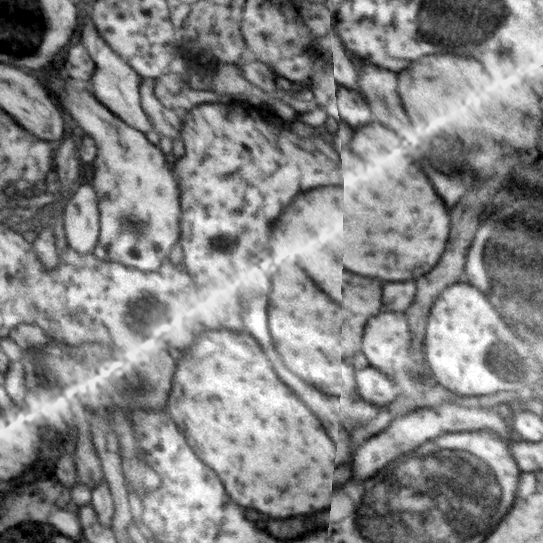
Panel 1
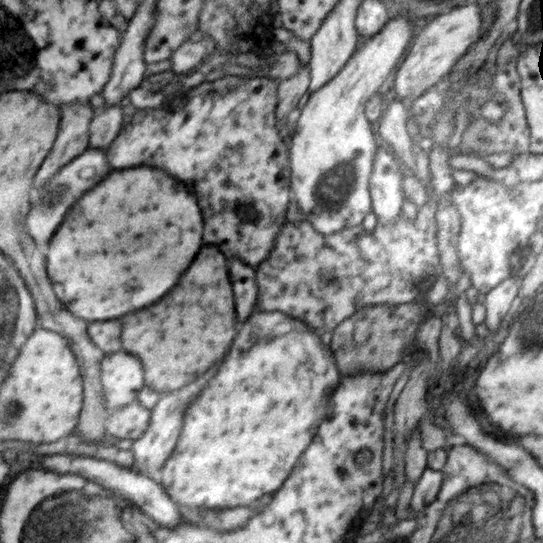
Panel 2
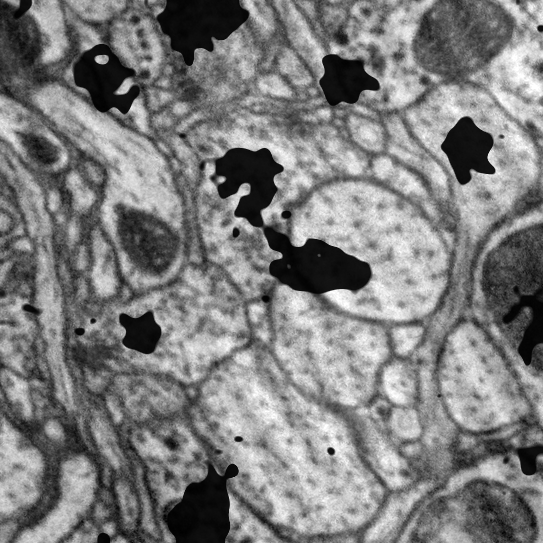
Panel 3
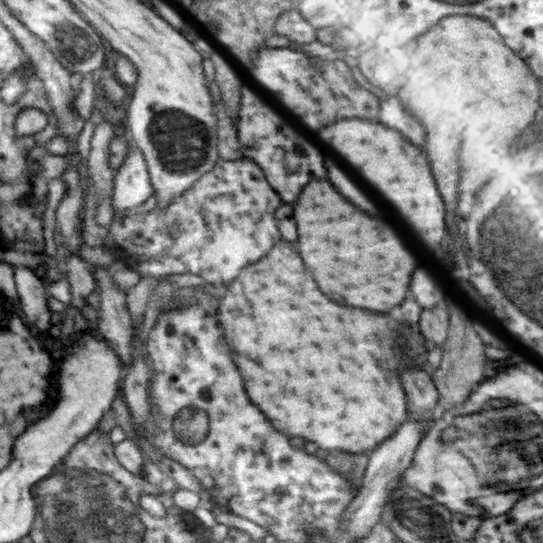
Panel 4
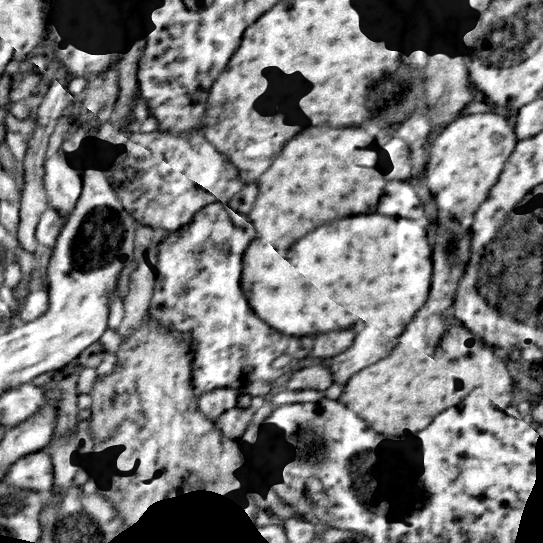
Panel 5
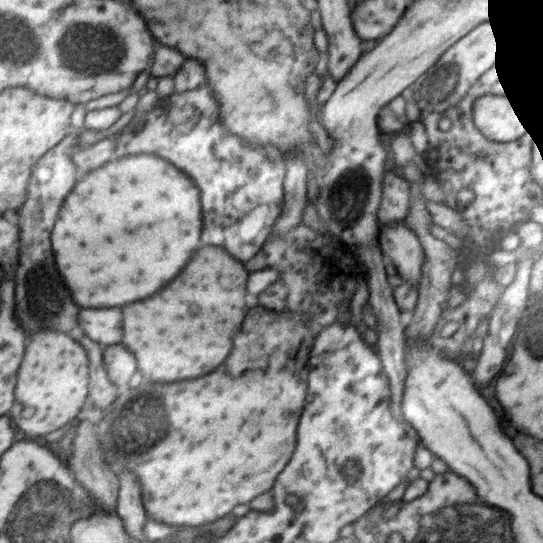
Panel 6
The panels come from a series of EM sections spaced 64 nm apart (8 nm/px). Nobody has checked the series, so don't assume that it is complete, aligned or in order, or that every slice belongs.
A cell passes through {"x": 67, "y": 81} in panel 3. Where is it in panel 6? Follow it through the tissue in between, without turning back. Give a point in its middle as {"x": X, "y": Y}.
{"x": 376, "y": 15}

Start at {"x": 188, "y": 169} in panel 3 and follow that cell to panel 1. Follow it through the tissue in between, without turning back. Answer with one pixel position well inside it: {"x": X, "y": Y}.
{"x": 168, "y": 122}

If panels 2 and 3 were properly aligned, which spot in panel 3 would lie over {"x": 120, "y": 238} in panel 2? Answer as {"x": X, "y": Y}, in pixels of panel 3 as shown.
{"x": 371, "y": 246}

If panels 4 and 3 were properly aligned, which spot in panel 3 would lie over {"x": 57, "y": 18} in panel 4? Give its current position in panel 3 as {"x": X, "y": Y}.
{"x": 19, "y": 126}

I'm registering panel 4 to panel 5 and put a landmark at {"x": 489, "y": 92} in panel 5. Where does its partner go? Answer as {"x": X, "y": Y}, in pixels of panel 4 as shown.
{"x": 503, "y": 374}

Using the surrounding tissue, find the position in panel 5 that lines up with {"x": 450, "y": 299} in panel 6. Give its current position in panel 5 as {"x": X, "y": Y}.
{"x": 27, "y": 113}

